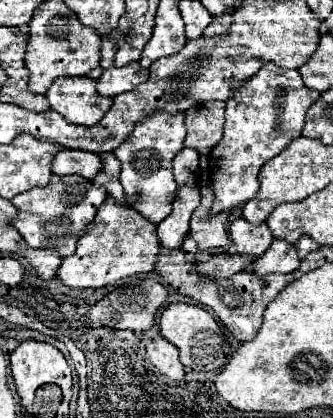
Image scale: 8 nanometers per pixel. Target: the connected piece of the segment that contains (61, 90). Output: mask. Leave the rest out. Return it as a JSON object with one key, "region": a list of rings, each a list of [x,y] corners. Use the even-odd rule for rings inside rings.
{"region":[[[56,78],[56,82],[48,88],[46,98],[50,108],[64,116],[70,124],[92,126],[100,122],[102,116],[110,110],[112,98],[104,98],[98,94],[96,82],[90,78]]]}

